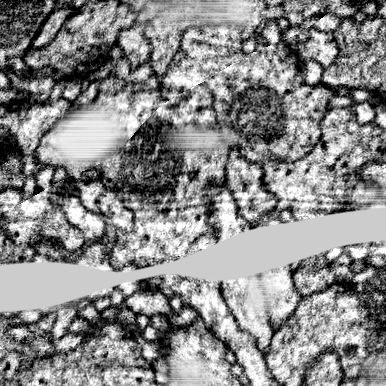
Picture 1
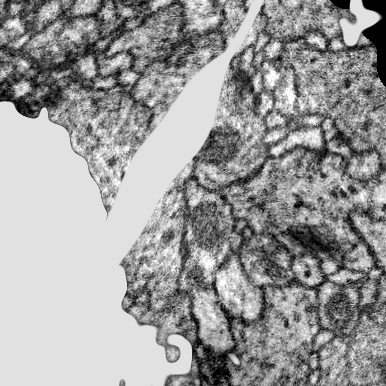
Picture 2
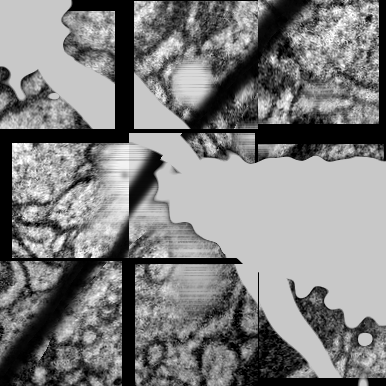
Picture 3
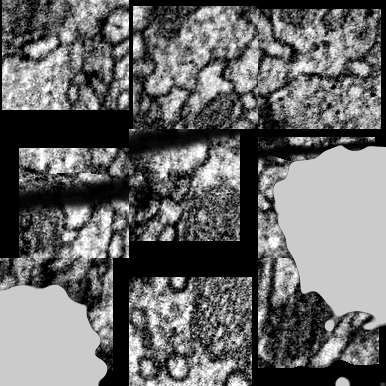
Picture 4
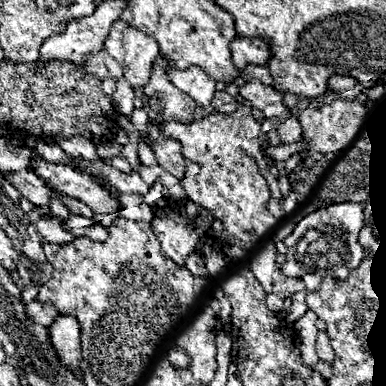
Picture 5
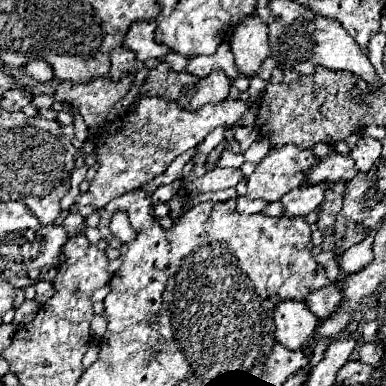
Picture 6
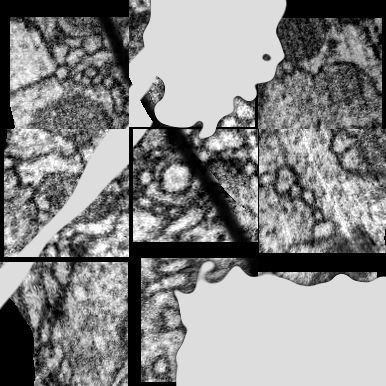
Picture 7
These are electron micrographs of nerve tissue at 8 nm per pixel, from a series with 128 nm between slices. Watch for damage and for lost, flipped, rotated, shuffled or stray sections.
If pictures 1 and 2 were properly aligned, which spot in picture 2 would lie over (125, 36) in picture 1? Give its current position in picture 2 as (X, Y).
(98, 49)

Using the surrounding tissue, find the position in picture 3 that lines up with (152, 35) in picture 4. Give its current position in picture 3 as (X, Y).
(192, 28)

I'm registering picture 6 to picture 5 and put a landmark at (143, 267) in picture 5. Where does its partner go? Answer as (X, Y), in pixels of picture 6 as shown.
(215, 237)

